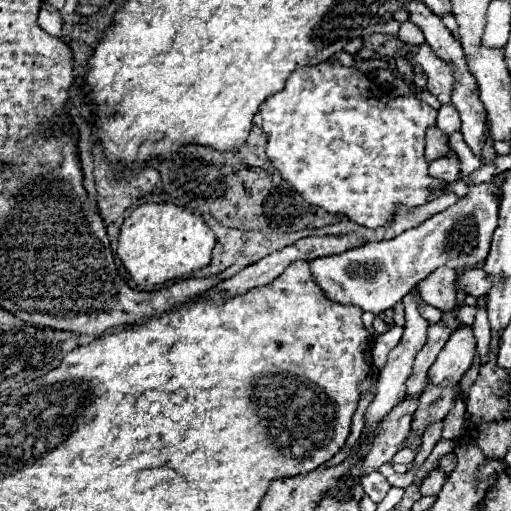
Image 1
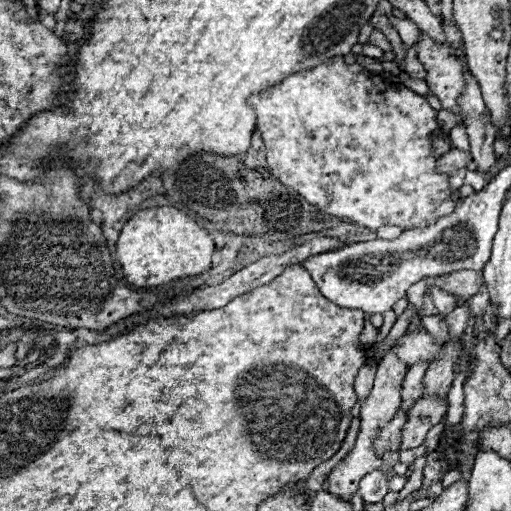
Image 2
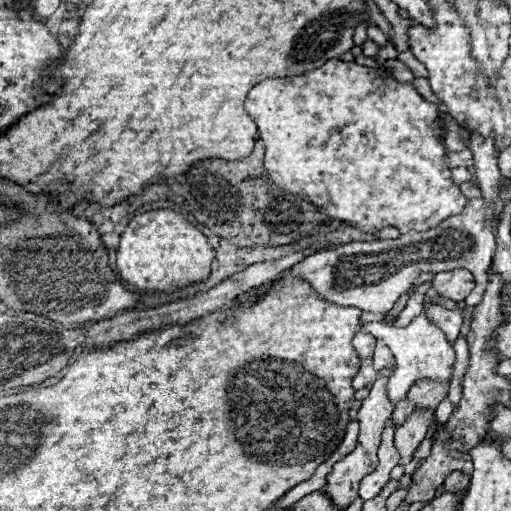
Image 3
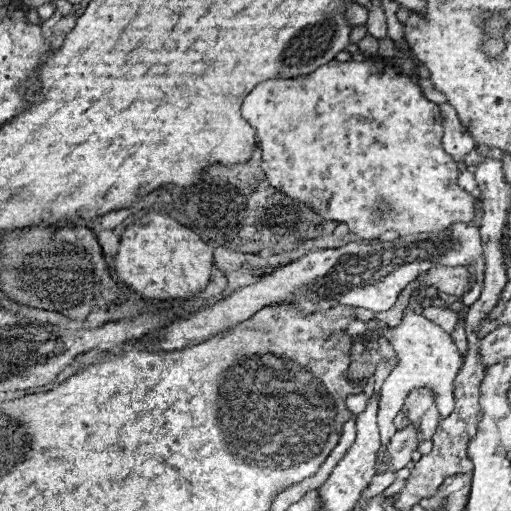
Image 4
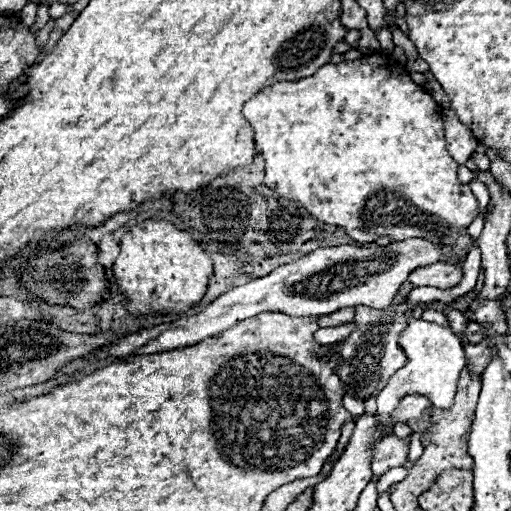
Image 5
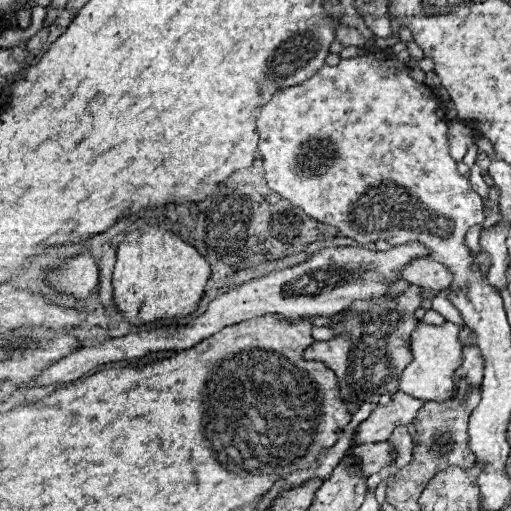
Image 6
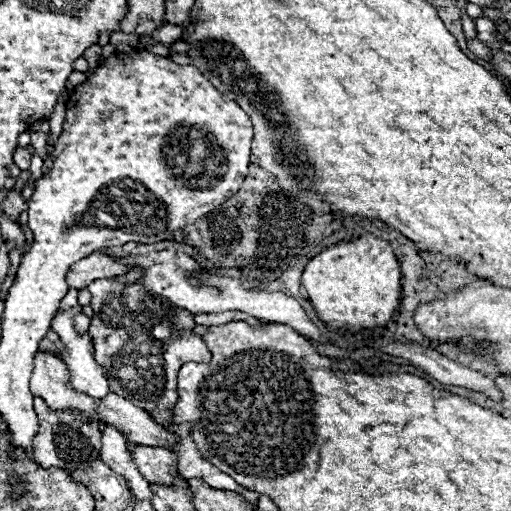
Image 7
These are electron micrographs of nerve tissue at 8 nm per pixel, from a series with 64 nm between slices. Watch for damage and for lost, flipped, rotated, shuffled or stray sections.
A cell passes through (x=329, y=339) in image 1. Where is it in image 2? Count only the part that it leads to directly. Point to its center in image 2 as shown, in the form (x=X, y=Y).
(x=86, y=494)

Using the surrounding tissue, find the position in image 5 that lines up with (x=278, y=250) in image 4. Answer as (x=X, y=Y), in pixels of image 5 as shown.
(x=278, y=250)

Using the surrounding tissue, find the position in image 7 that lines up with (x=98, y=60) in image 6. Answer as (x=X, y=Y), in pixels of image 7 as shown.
(x=412, y=60)

